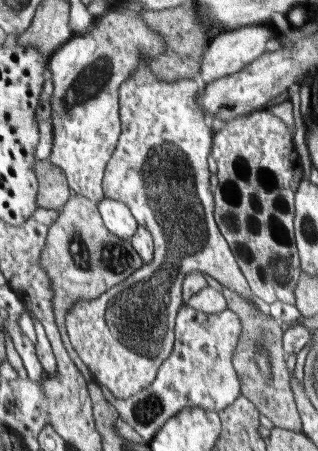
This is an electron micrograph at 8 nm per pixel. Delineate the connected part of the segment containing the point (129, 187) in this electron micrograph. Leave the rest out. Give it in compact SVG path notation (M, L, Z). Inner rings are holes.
M139 60L139 70L127 78L123 85L120 87L120 103L119 103L119 118L121 119L121 130L122 133L118 138L117 148L113 151L112 158L107 161L107 166L104 170L104 180L103 189L104 196L107 198L119 200L123 204L129 207L133 216L136 218L138 225L145 225L149 233L154 240L154 255L153 259L149 261L146 265L144 264L139 270L135 271L132 275L129 275L123 282L115 285L113 289L101 294L100 298L95 300L81 300L80 302L75 302L75 305L71 310L68 311L65 318L65 327L68 338L70 339L73 348L76 350L77 355L81 358L84 363L83 369L88 374L90 379L95 380L95 383L107 387L115 397L119 399L126 399L133 394L145 389L145 387L151 385L157 376L159 368L163 365L165 361L172 352L174 347L174 333L176 326L176 317L178 316L179 310L184 305L182 300L182 288L181 284L186 274L197 270L197 272L205 272L218 280L225 287L229 287L235 290L238 294L241 294L248 300L252 302L254 306L257 306L257 298L250 292L248 281L241 272L237 261L235 260L232 250L229 248L228 242L225 237L221 234L219 227L217 226L217 221L214 217L215 203L214 196L212 193L212 187L209 183L209 177L211 173L209 172L209 167L207 165L207 158L209 158L212 152L212 142L214 136L214 129L210 125L210 121L207 115L203 113L201 105L198 103L198 95L200 94L199 84L191 78L181 78L177 82L165 82L163 78L154 75L151 68L145 62Z

